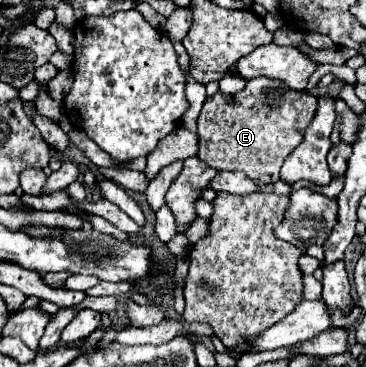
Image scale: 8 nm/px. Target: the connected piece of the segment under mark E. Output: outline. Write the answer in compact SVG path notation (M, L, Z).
M256 76L238 94L216 92L208 96L198 118L198 158L216 170L238 170L250 180L274 184L282 162L300 144L306 126L316 112L316 96L292 92L280 80Z

